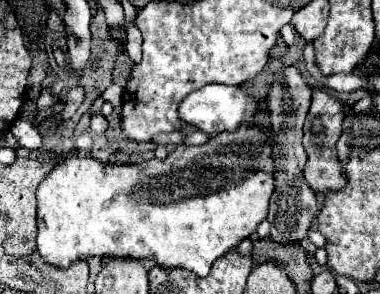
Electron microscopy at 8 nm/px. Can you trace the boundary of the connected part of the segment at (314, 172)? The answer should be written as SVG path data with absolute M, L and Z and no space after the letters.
M313 89L313 99L311 107L305 119L305 135L303 135L303 147L307 151L307 163L305 163L305 179L311 185L315 193L327 193L327 191L337 191L345 185L345 175L339 165L337 153L335 153L335 143L341 135L341 121L345 117L345 105L343 101L327 95L323 89Z

